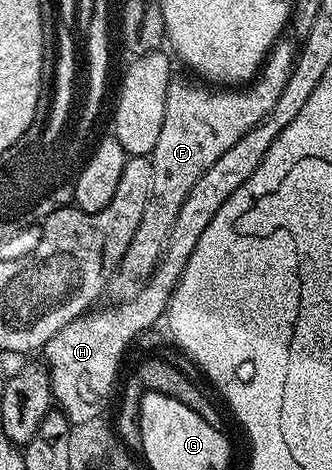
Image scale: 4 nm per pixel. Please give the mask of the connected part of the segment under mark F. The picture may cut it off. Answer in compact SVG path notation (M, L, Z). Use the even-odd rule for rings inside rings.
M295 40L292 41L277 41L269 51L263 69L253 81L243 87L209 87L191 76L173 76L166 91L166 115L162 119L162 132L159 133L158 143L154 143L150 154L154 167L154 187L150 187L150 199L146 203L146 211L142 211L138 231L134 231L134 239L130 239L126 255L122 255L122 263L108 282L107 292L113 293L117 302L126 301L137 293L156 270L156 264L160 262L168 246L170 231L174 231L174 219L178 219L178 211L182 211L182 203L186 203L186 195L190 195L190 187L194 187L194 183L198 183L198 179L202 179L202 175L210 167L214 167L214 162L229 147L234 147L238 139L242 139L242 135L246 135L255 125L265 121L270 111L274 111L274 103L282 99L282 87L286 87L286 79L290 79L296 62L298 45Z

